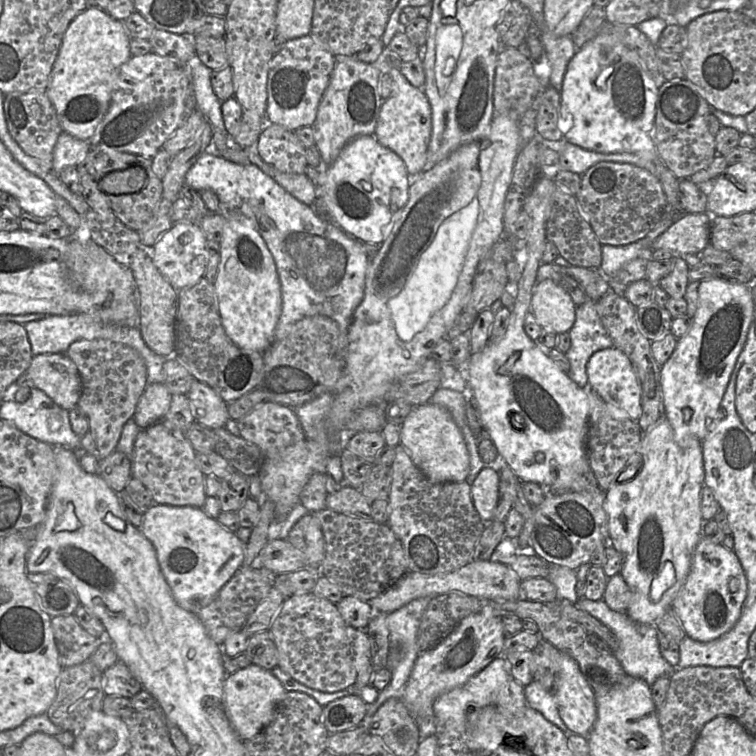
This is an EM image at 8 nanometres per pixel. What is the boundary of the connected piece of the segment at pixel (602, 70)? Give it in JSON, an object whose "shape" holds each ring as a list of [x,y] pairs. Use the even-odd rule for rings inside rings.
{"shape":[[[601,33],[595,38],[590,40],[582,48],[579,48],[571,61],[569,62],[567,71],[564,76],[564,82],[562,85],[561,93],[561,107],[559,117],[559,128],[564,134],[563,139],[574,145],[577,145],[583,149],[594,151],[603,154],[614,154],[614,153],[632,153],[636,154],[646,160],[655,162],[659,172],[659,180],[663,186],[664,193],[668,206],[671,210],[680,210],[680,191],[679,191],[679,179],[666,167],[666,165],[659,159],[655,142],[654,142],[654,128],[655,128],[655,116],[656,116],[656,103],[658,96],[659,82],[647,71],[644,64],[642,63],[639,55],[625,45],[617,35]]]}

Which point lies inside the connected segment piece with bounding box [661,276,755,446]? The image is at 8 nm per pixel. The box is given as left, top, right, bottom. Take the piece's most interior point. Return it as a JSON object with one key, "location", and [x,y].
{"location":[694,379]}

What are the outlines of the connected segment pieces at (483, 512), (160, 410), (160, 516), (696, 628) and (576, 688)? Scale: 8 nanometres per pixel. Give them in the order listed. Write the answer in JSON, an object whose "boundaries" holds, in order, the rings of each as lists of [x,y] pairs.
{"boundaries":[[[[484,467],[471,485],[471,496],[474,507],[485,523],[493,520],[498,494],[499,473],[491,467]]],[[[163,383],[148,384],[141,395],[133,420],[140,429],[161,421],[171,405],[172,395]]],[[[152,504],[144,511],[139,528],[155,547],[158,562],[172,596],[178,605],[186,610],[198,613],[243,565],[246,544],[237,537],[235,532],[224,528],[217,519],[208,516],[202,508]]],[[[702,537],[695,548],[687,578],[672,606],[688,637],[710,642],[729,632],[736,624],[747,590],[746,575],[733,550]]],[[[561,654],[554,686],[559,714],[571,732],[587,736],[597,719],[596,696],[578,663]]]]}

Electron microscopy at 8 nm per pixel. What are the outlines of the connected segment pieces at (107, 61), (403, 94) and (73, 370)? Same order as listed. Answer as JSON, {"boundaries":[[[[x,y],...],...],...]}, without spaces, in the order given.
{"boundaries":[[[[88,7],[69,24],[46,89],[64,132],[81,140],[93,136],[109,108],[117,72],[132,56],[130,39],[123,21],[95,7]]],[[[391,70],[389,74],[396,82],[396,93],[383,101],[374,136],[402,158],[410,176],[419,175],[426,166],[432,134],[431,106],[424,90],[414,87],[400,70]]],[[[65,353],[33,356],[25,374],[35,388],[45,392],[61,408],[70,411],[77,405],[82,391],[81,377],[75,363]]]]}

